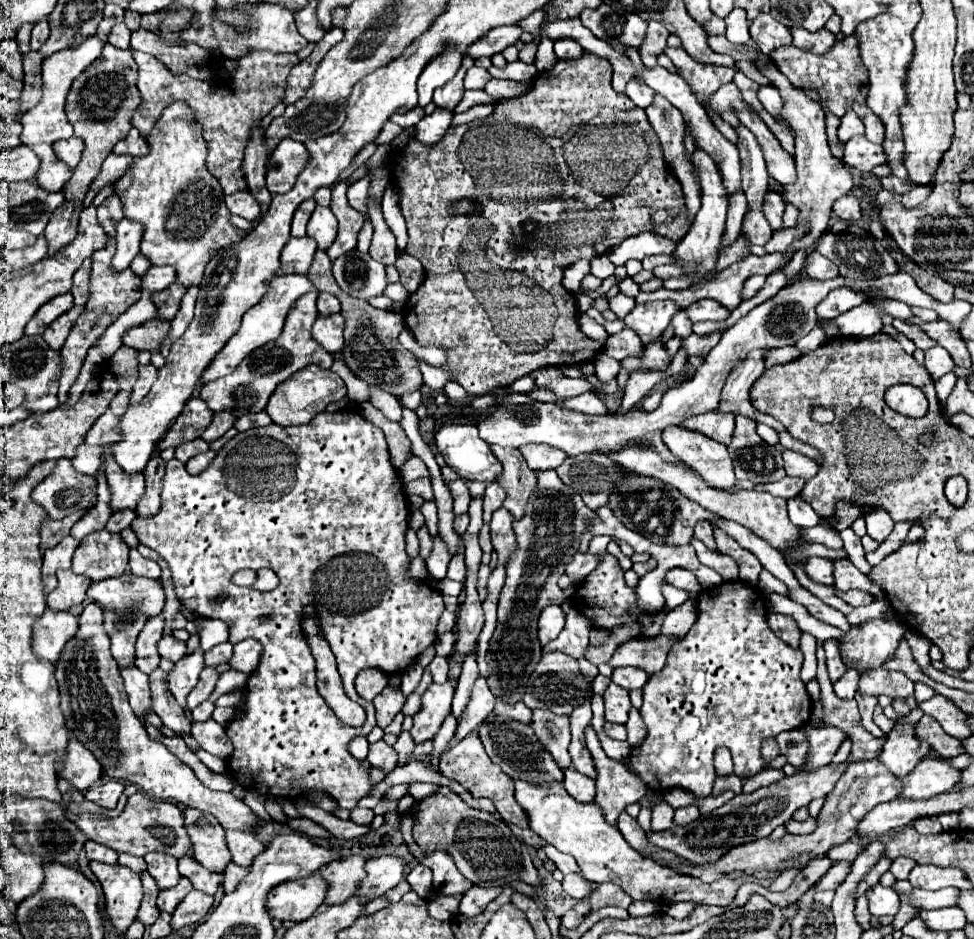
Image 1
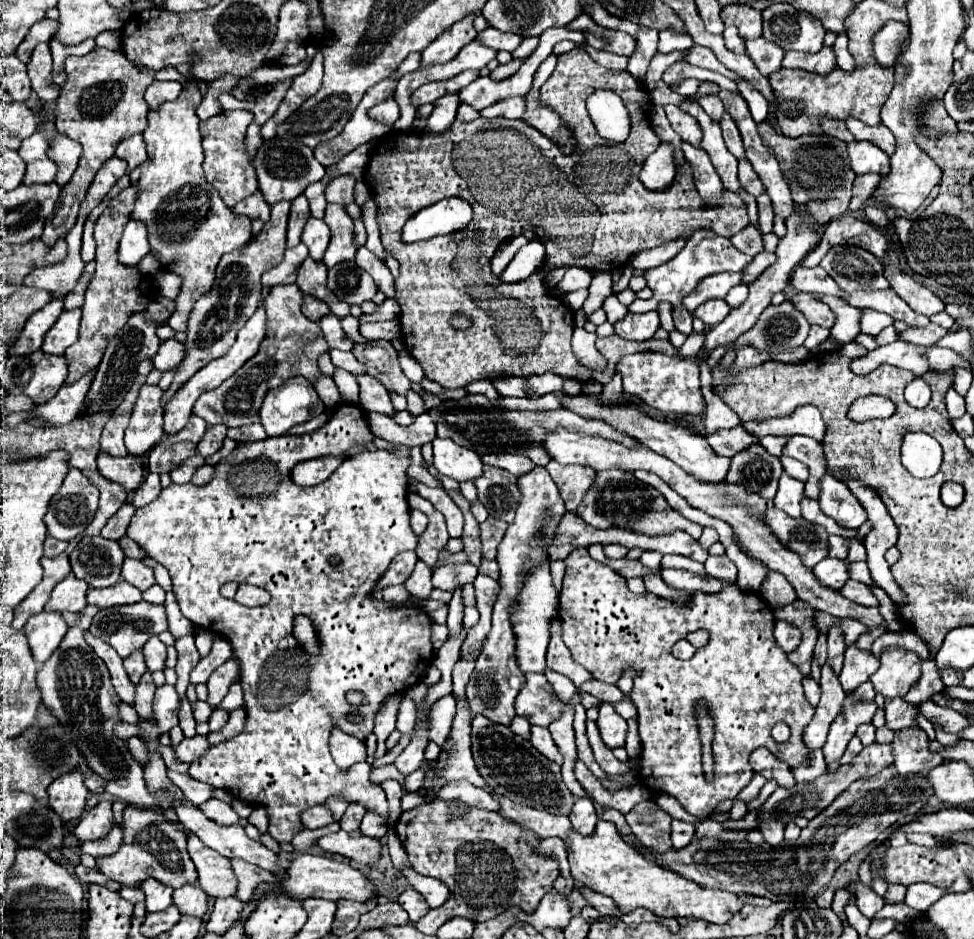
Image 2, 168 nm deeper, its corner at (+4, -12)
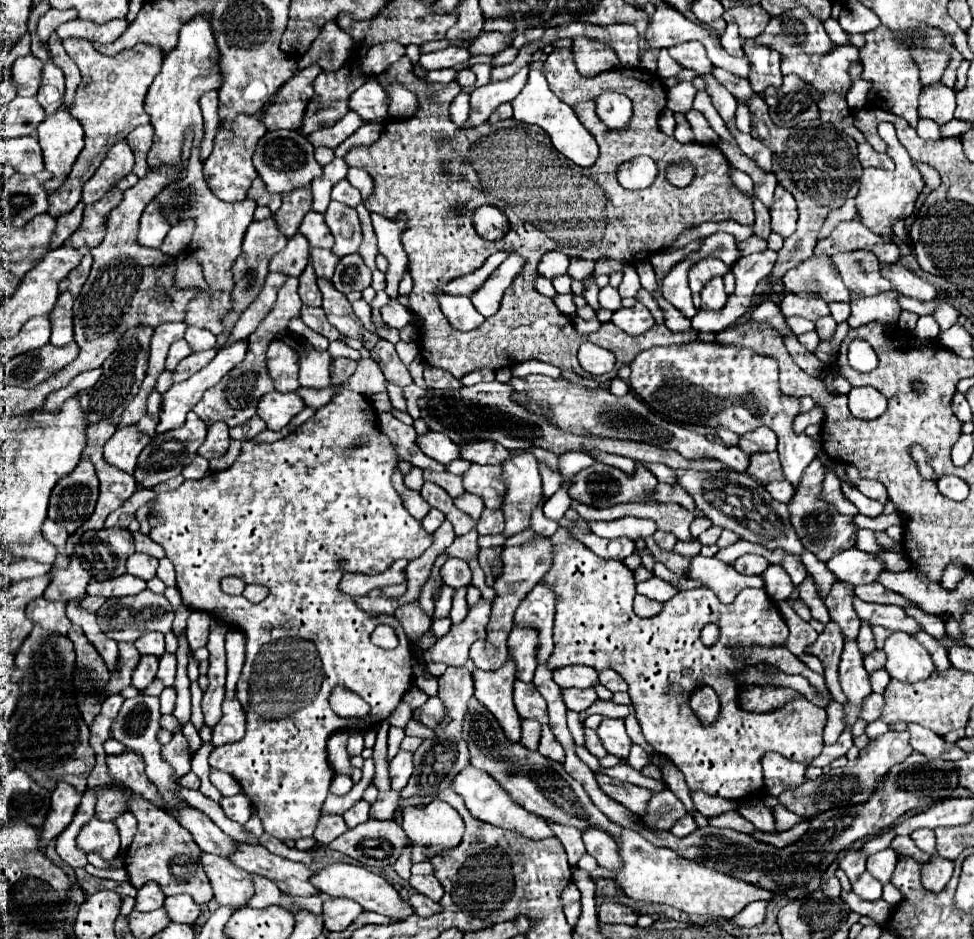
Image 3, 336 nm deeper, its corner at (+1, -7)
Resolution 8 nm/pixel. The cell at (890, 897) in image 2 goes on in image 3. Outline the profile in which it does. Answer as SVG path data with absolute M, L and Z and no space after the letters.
M885 883L885 885L883 885L883 895L881 895L881 899L885 899L889 905L897 905L897 903L901 903L903 895L901 895L901 891L899 891L893 883Z

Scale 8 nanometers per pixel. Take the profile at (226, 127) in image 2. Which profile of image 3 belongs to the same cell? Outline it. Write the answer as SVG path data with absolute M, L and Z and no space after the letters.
M239 115L235 119L231 131L221 129L217 133L213 153L203 163L203 175L205 175L205 181L207 181L209 189L213 191L213 195L217 195L221 201L235 203L235 201L243 201L247 197L247 191L249 191L253 179L257 177L257 171L255 171L255 167L251 163L251 157L253 157L253 151L255 151L255 145L259 141L259 137L265 131L267 131L265 125L257 117Z

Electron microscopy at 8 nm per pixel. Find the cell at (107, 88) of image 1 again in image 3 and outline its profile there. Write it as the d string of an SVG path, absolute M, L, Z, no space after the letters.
M69 37L67 41L63 41L63 47L67 55L79 65L83 77L69 113L75 119L79 119L79 123L85 129L85 147L77 161L73 163L65 183L49 195L51 207L47 213L51 213L51 217L55 219L63 213L69 213L81 201L81 187L97 171L97 167L107 155L107 149L115 145L119 139L125 139L127 133L133 131L135 127L149 123L149 115L143 111L143 99L155 75L161 71L163 63L161 49L157 45L145 43L139 43L133 49L125 49L115 57L97 53L87 39L77 37Z

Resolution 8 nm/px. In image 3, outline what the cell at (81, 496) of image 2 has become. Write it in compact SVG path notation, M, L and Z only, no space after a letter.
M81 459L79 465L57 481L49 499L49 519L75 533L93 513L99 497L99 479L91 461Z

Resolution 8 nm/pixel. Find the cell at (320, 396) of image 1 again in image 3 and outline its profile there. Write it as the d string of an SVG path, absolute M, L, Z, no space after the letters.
M265 393L257 403L257 415L267 423L267 429L281 431L301 409L303 401L297 393Z

